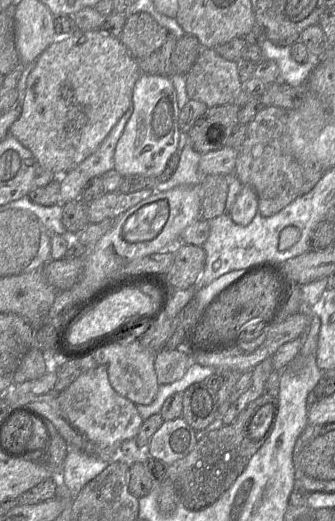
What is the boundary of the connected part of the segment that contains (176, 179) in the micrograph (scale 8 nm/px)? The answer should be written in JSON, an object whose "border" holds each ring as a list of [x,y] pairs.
{"border":[[[187,143],[181,153],[176,171],[167,181],[160,181],[156,185],[156,192],[168,191],[179,186],[195,186],[201,184],[205,176],[200,172],[199,162],[201,154],[190,143]]]}

